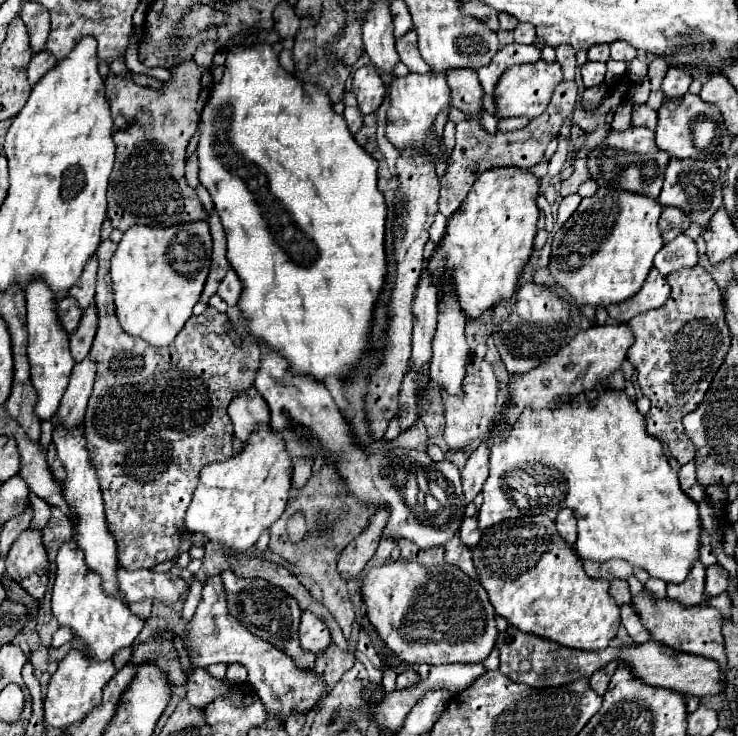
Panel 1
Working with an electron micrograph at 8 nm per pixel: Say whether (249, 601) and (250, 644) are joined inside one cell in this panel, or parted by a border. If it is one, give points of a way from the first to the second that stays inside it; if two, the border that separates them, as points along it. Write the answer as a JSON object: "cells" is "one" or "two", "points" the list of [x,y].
{"cells":"two","points":[[221,574],[229,612],[250,633],[261,637],[269,644],[275,645],[280,651],[287,653],[288,657],[291,657],[301,670],[314,670]]}

